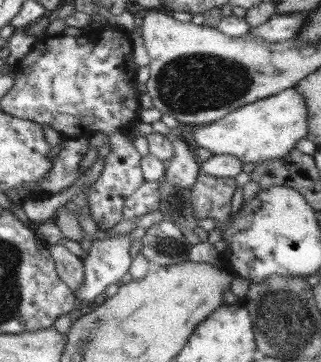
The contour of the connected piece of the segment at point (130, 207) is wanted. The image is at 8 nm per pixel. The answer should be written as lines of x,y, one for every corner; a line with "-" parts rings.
145,181
126,198
122,214
125,219
134,219
149,214
161,206
160,181

